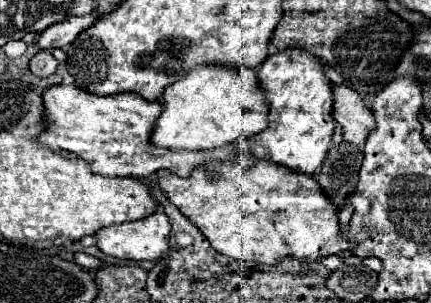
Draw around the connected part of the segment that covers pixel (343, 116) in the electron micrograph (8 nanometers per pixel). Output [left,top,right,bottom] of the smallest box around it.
[332,84,374,148]

